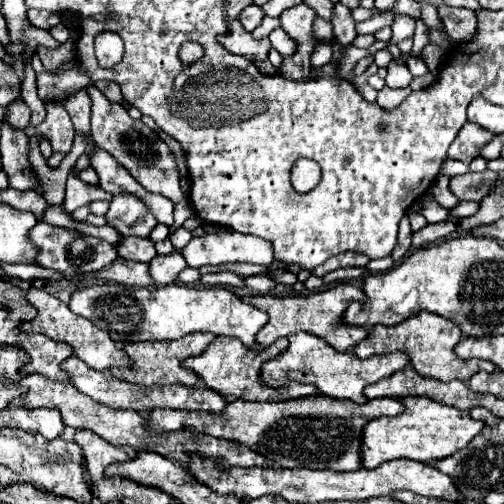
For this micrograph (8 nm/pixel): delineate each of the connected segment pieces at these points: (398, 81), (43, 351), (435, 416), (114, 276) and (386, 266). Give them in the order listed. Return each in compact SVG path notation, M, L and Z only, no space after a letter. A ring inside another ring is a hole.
M390 62L388 64L386 86L390 86L390 88L404 88L404 86L410 86L410 82L412 82L412 74L406 68L406 64L398 64L398 62Z
M22 334L20 348L30 354L26 374L38 372L40 366L60 366L66 358L72 356L72 348L68 344L48 340L42 334Z
M406 396L400 400L406 406L404 414L376 418L368 424L368 428L364 428L364 468L368 470L396 458L436 464L438 460L466 448L468 442L484 430L480 420L474 420L470 414L462 414L460 410L444 406L432 398Z
M118 258L110 266L94 272L94 278L100 280L112 280L124 286L148 286L152 280L148 280L148 264L136 264L136 262L126 262Z
M388 256L388 258L380 258L380 260L370 260L368 262L368 270L370 272L386 272L386 270L390 270L394 266L394 262L392 262L392 258Z

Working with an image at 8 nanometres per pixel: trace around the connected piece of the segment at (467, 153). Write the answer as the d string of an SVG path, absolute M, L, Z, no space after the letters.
M466 122L464 128L460 130L460 136L456 136L452 146L448 148L448 158L470 164L476 156L480 156L480 150L492 138L494 138L492 132L488 132L486 128L480 128L478 124L472 124L472 122Z

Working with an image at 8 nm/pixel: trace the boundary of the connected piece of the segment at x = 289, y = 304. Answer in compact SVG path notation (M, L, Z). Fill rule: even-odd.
M338 282L336 286L316 292L316 294L308 294L308 296L246 296L242 298L244 302L258 306L258 310L264 310L270 320L268 324L258 332L256 340L260 346L270 346L274 340L282 338L282 336L290 336L296 332L310 332L316 334L320 338L324 338L330 346L334 346L338 352L350 352L356 344L360 344L362 340L366 340L370 336L370 330L364 326L352 326L344 322L344 314L346 308L350 306L350 302L354 300L362 300L364 292L348 282Z

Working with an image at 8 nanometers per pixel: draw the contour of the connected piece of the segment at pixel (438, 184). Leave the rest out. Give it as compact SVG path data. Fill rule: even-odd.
M438 176L438 178L434 180L434 184L432 184L432 188L428 190L428 194L430 194L442 208L446 208L448 212L452 212L452 210L458 206L460 200L452 194L448 182L450 182L450 180L448 180L446 176Z

